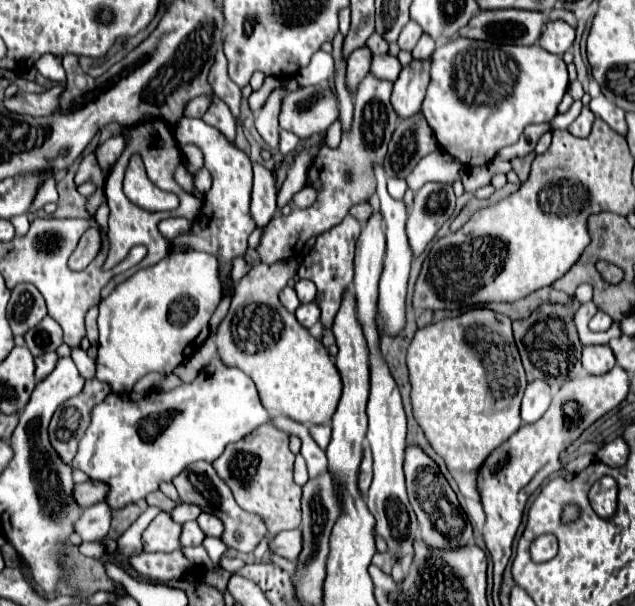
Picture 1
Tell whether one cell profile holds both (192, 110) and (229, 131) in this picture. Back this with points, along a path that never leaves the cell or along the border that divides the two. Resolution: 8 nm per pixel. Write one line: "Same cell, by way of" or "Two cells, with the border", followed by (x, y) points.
Two cells, with the border (202, 119), (202, 117), (208, 112), (208, 109), (211, 107), (211, 104), (213, 103), (212, 96)

